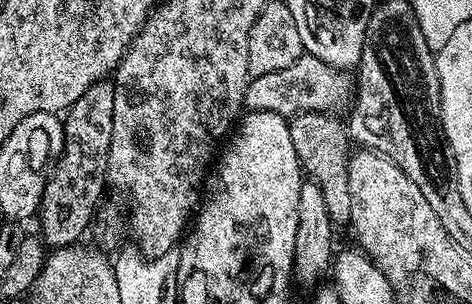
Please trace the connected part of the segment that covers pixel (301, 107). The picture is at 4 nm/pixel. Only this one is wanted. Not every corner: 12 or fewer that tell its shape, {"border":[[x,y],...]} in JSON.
{"border":[[307,54],[251,77],[244,108],[339,113],[354,80]]}

